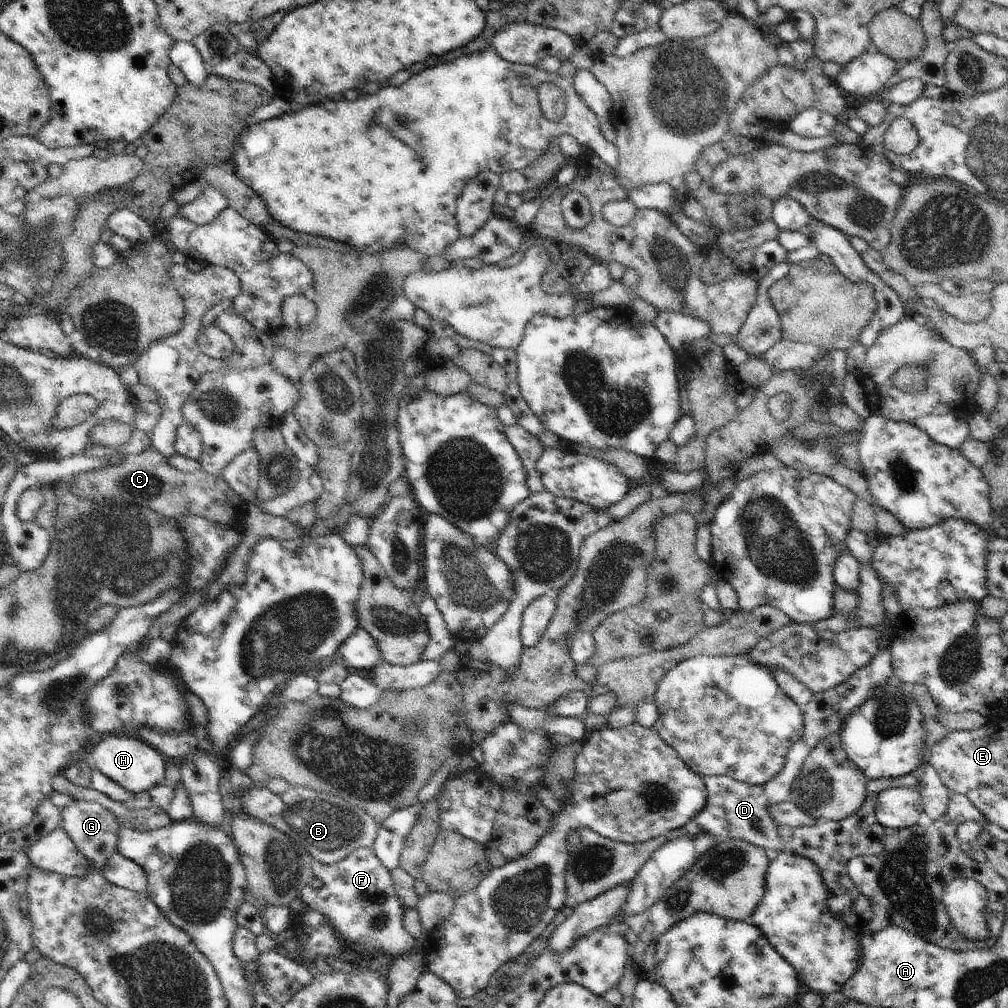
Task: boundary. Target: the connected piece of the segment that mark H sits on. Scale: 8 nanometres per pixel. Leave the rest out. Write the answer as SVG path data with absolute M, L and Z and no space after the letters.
M103 736L90 752L94 766L109 780L132 793L139 794L164 783L167 760L153 747L128 736Z

